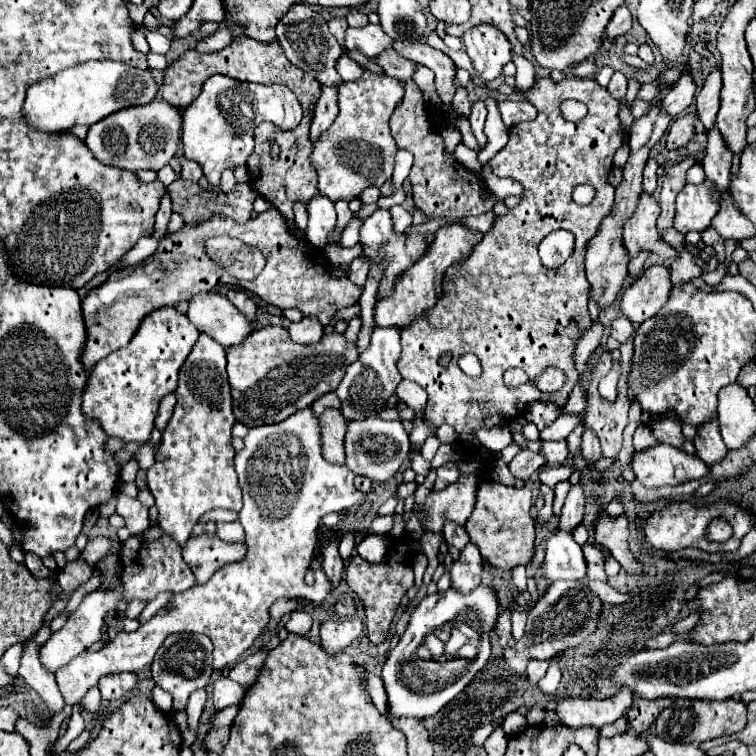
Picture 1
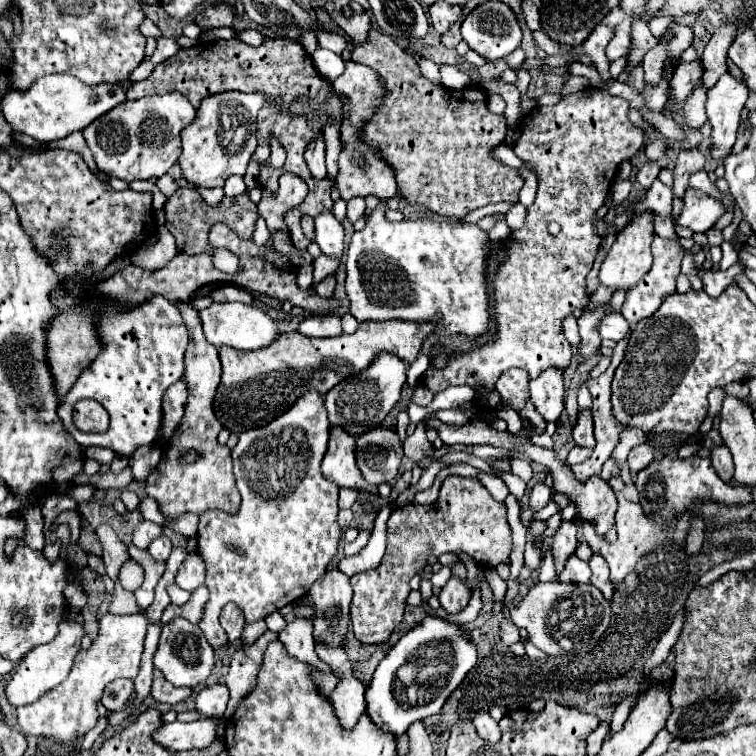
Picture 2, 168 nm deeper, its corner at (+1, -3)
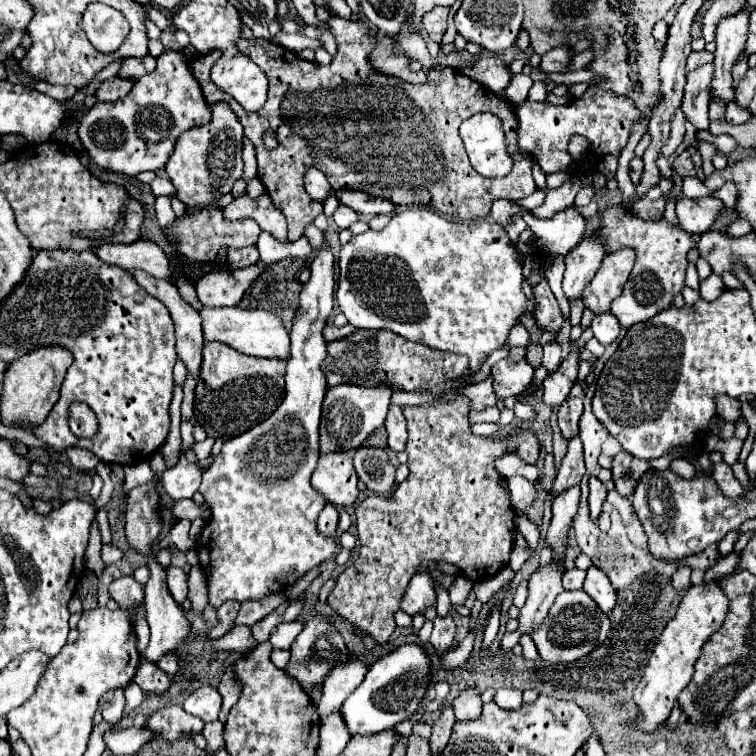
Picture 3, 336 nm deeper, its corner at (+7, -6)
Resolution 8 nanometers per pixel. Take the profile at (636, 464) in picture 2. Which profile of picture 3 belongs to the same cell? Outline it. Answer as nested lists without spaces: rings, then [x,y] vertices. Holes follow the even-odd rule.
[[[622,450],[618,456],[614,456],[614,466],[612,466],[616,490],[622,496],[630,496],[632,488],[636,486],[636,480],[640,480],[640,476],[648,468],[650,468],[650,464],[646,460],[640,460],[640,458]]]

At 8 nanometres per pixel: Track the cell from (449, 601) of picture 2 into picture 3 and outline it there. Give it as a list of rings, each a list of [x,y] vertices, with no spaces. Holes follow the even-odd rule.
[[[450,614],[448,616],[436,616],[436,620],[434,620],[434,632],[430,636],[430,642],[432,642],[432,646],[438,652],[444,652],[452,644],[454,634],[456,634],[454,618]]]

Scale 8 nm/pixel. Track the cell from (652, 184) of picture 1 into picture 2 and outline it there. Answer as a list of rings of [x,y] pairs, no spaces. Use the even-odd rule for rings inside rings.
[[[646,161],[646,163],[638,169],[638,173],[636,173],[636,183],[638,183],[640,187],[644,187],[644,189],[650,189],[650,185],[656,181],[658,173],[660,173],[660,163],[656,163],[656,161]]]

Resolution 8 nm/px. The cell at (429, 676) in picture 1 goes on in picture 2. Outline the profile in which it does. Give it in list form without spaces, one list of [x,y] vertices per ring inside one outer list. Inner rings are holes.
[[[426,617],[420,625],[410,629],[388,651],[374,671],[366,687],[366,715],[370,721],[392,735],[402,735],[414,721],[422,721],[438,713],[450,693],[464,681],[466,673],[476,665],[476,645],[468,641],[458,625],[450,625],[438,617]],[[448,645],[446,657],[420,657],[426,647]]]

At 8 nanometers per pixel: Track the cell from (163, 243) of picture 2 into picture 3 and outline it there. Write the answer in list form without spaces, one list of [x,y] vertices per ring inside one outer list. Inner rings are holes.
[[[138,240],[134,244],[104,244],[96,250],[96,256],[102,262],[114,264],[126,272],[144,270],[154,278],[170,276],[166,254],[158,244],[148,240]]]

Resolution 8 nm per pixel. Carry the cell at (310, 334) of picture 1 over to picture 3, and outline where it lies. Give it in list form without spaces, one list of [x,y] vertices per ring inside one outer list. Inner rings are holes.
[[[328,322],[326,326],[324,326],[324,338],[328,340],[328,342],[334,342],[334,340],[340,340],[340,338],[344,338],[344,336],[348,336],[348,334],[352,334],[354,332],[354,328],[350,326],[350,324],[346,324],[344,328],[336,328],[332,322]]]

